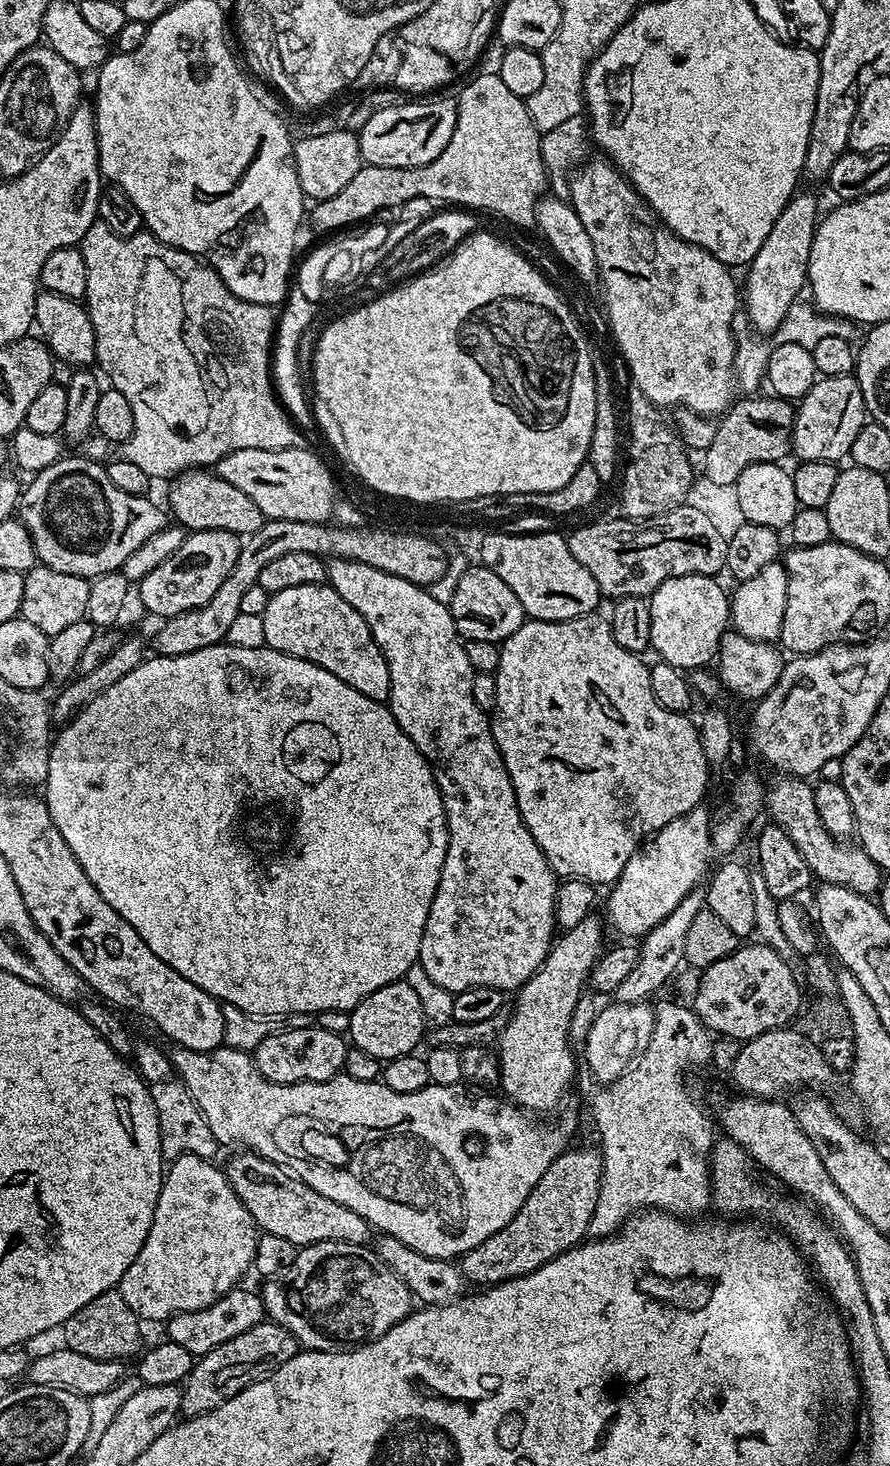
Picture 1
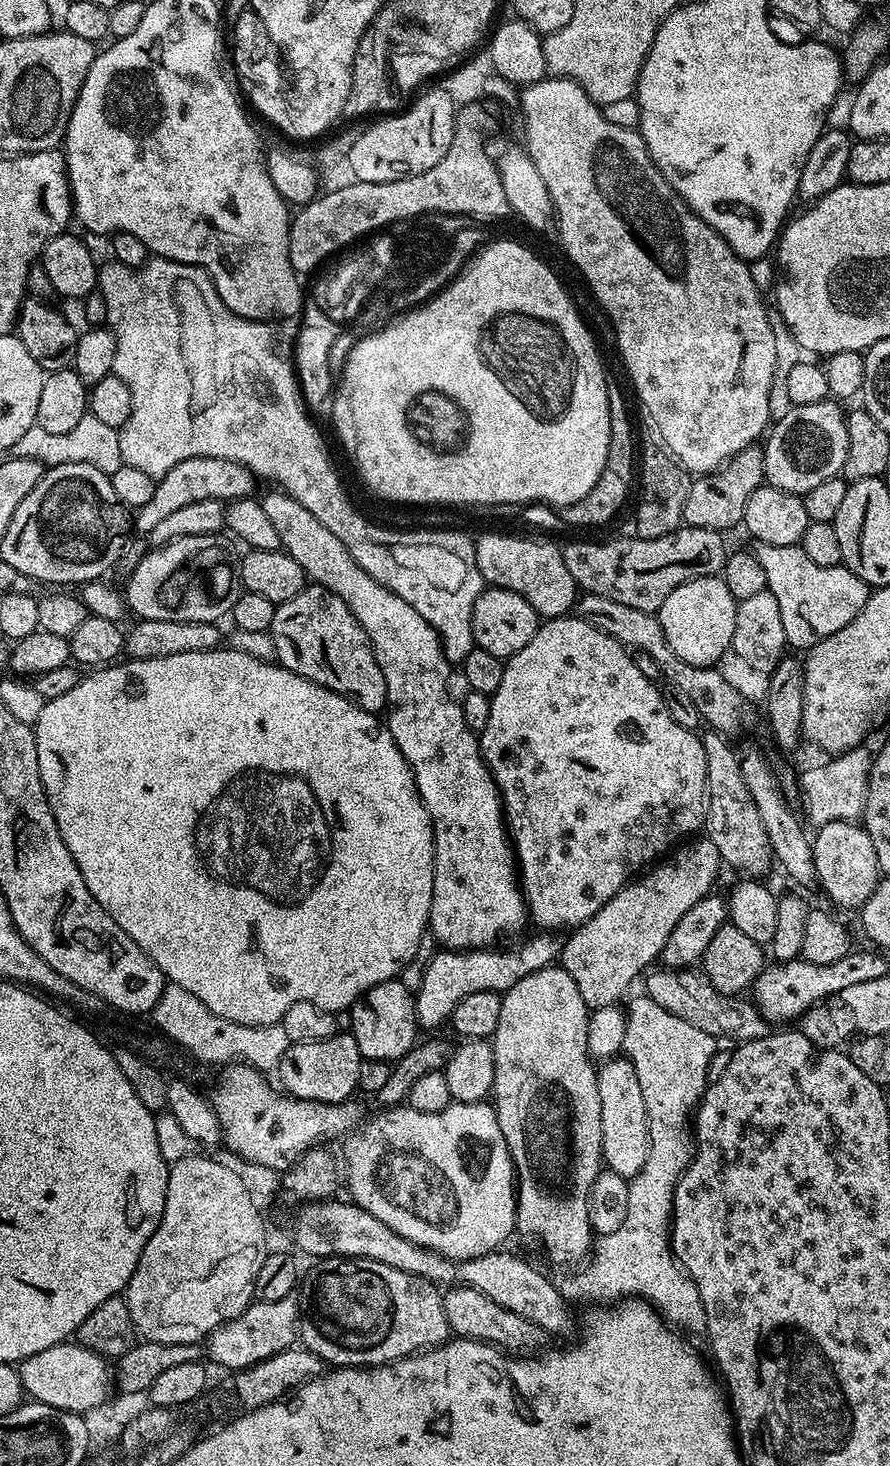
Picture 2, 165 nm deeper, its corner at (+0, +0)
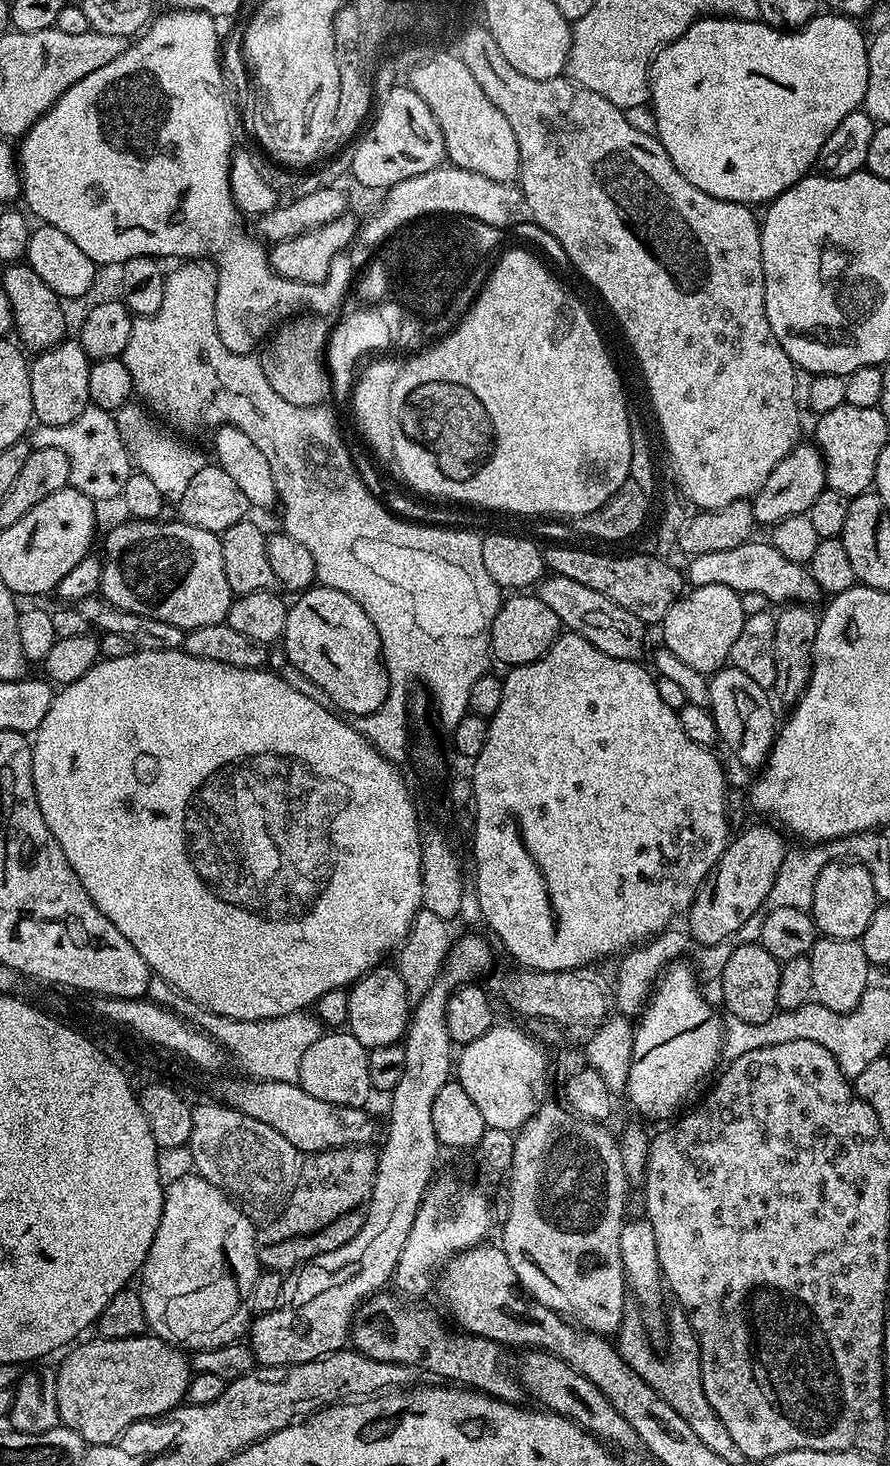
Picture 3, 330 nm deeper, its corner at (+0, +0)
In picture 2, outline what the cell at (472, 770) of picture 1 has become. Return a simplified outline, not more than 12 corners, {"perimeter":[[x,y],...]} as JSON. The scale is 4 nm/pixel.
{"perimeter":[[283,490],[280,548],[358,618],[432,819],[428,927],[491,949],[529,915],[440,636]]}

